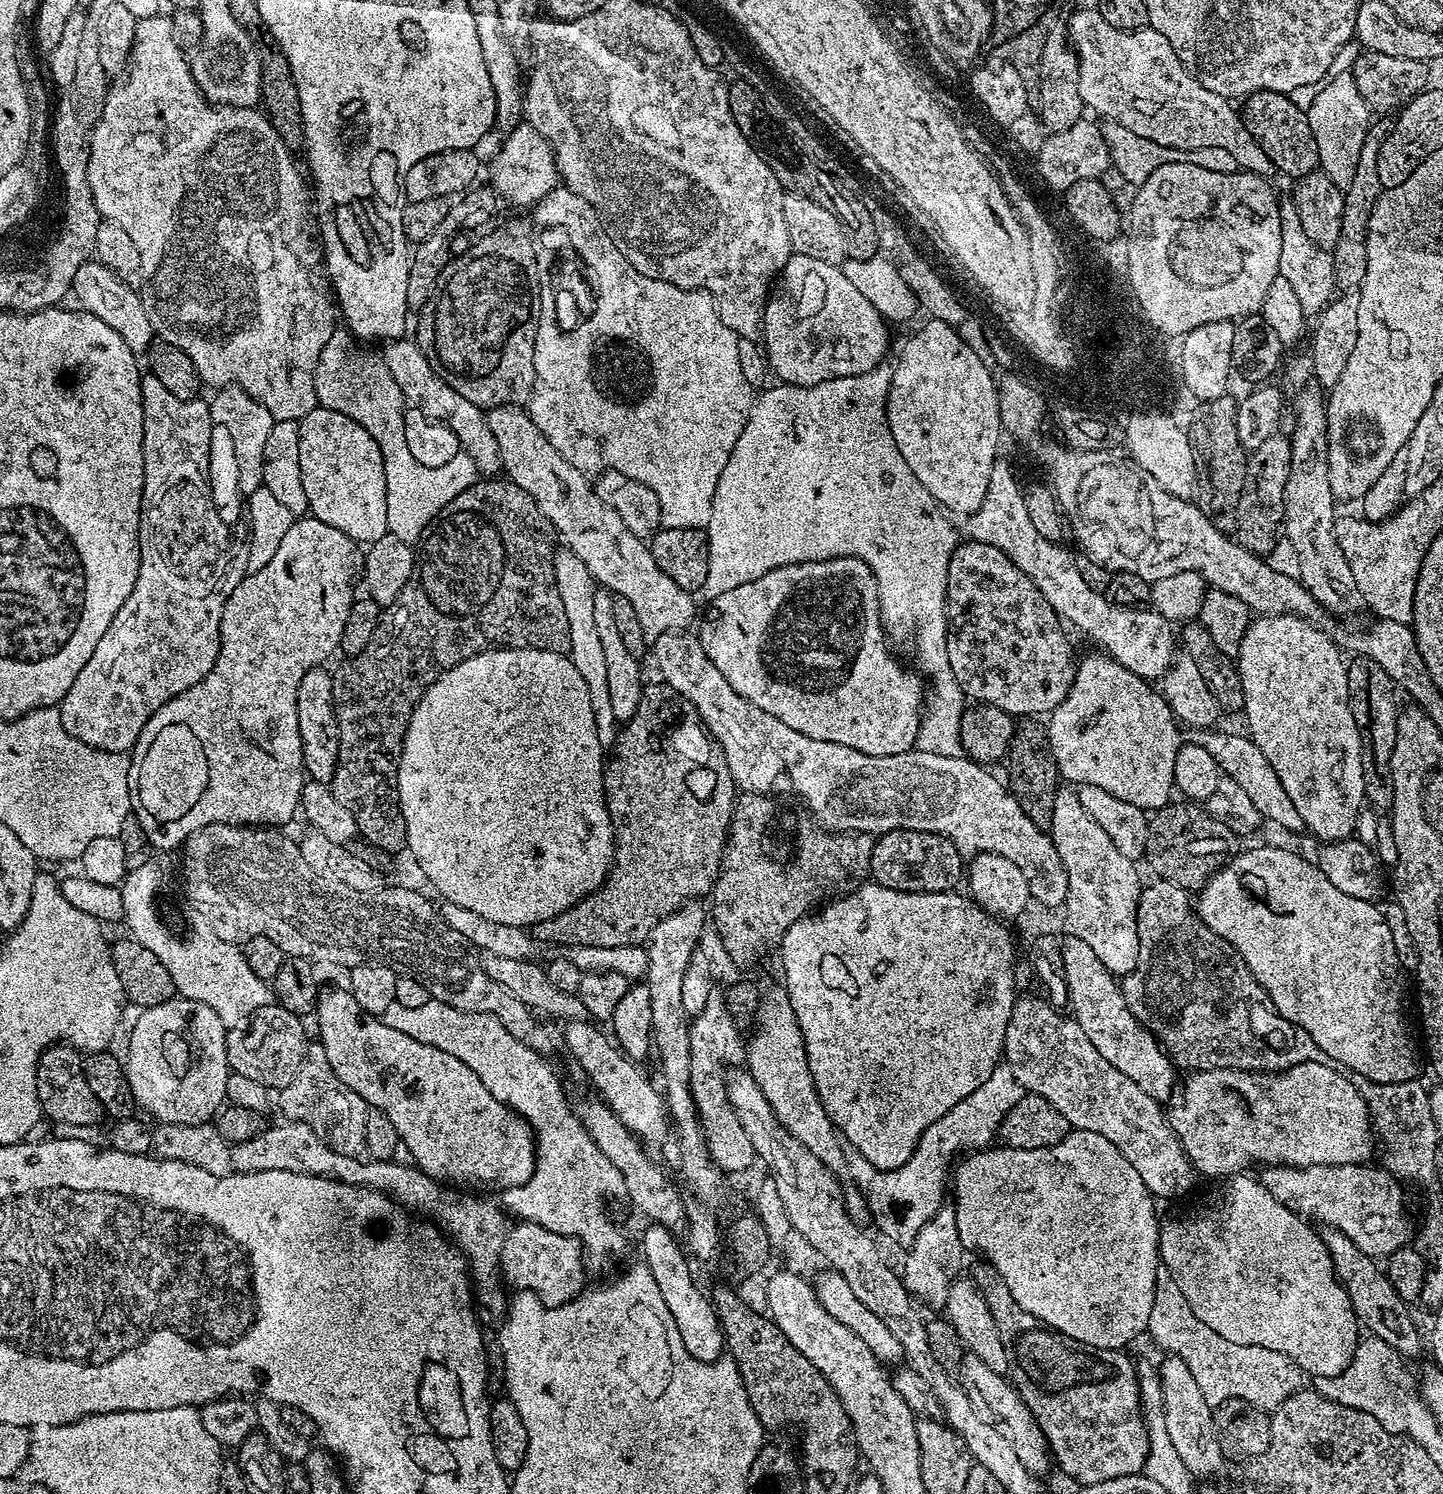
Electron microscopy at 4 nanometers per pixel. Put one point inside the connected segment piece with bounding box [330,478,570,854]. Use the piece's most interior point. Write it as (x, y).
(484, 578)

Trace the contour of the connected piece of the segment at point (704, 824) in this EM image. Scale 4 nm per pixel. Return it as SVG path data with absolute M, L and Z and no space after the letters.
M663 682L655 683L645 683L642 698L638 701L634 716L623 721L622 727L616 733L616 743L612 745L610 755L607 757L604 766L604 805L610 814L612 843L614 845L614 863L608 870L608 877L586 899L580 900L564 912L559 912L554 918L535 925L534 936L541 945L561 944L565 950L571 950L578 946L621 948L622 946L643 945L647 941L648 935L654 930L656 923L662 918L666 918L674 910L681 908L683 904L695 901L697 898L707 897L712 891L713 884L716 883L717 876L720 874L726 851L726 829L729 822L732 821L732 807L736 805L738 795L736 783L732 781L730 766L726 762L726 754L722 750L722 746L717 740L713 740L709 736L707 728L700 723L700 716L696 712L696 707L686 698L682 698L682 694L678 694L678 690L674 690L670 685Z

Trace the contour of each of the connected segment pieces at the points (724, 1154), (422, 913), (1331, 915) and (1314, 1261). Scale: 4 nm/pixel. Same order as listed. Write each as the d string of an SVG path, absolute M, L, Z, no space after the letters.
M693 1062L690 1066L690 1082L692 1083L692 1098L696 1103L696 1113L700 1116L700 1123L704 1129L704 1143L708 1150L708 1159L712 1160L725 1174L746 1170L757 1154L754 1146L750 1146L750 1138L746 1138L746 1130L742 1130L742 1122L738 1122L726 1098L721 1065Z
M242 824L202 826L202 830L194 830L194 834L190 834L188 839L184 841L182 845L183 852L184 892L188 895L188 904L205 920L201 921L206 925L208 931L214 933L218 938L237 946L243 946L250 938L265 936L271 938L277 946L282 946L285 957L297 956L303 960L312 961L313 965L316 966L321 966L320 964L341 964L341 969L344 970L359 964L390 966L390 970L394 970L397 976L409 976L414 978L414 982L422 982L422 986L426 986L431 999L442 1002L446 1006L454 1006L454 1010L473 1012L474 1014L490 1014L494 1018L498 1018L498 1022L502 1022L502 1026L506 1026L506 1030L510 1030L510 1034L514 1034L514 1038L518 1038L523 1044L539 1045L540 1024L536 1021L539 1019L533 1015L525 1004L518 1002L518 998L514 998L514 994L510 994L508 990L498 986L498 982L494 982L488 977L486 970L480 964L480 956L464 941L462 934L458 934L458 930L450 930L450 926L446 926L446 922L440 917L437 905L435 903L432 905L422 893L415 892L412 888L391 888L391 886L382 887L377 892L340 894L344 896L335 896L332 892L323 892L320 889L322 887L321 881L312 873L310 866L306 866L306 858L302 858L299 843L286 838L283 831L272 826L245 826Z
M1252 848L1249 852L1240 852L1236 857L1234 856L1200 889L1194 907L1201 922L1211 932L1218 934L1218 938L1222 938L1233 952L1244 959L1250 974L1259 982L1267 1003L1268 1000L1272 1003L1269 1005L1279 1014L1280 1019L1289 1020L1291 1024L1301 1028L1319 1046L1321 1053L1333 1065L1339 1066L1349 1073L1357 1072L1357 1077L1373 1080L1379 1084L1393 1084L1417 1079L1421 1075L1419 1073L1420 1060L1416 1057L1416 1044L1412 1041L1412 1032L1408 1029L1407 1018L1404 1017L1405 973L1400 967L1400 959L1394 950L1394 938L1390 934L1390 926L1384 921L1384 915L1381 914L1379 907L1370 901L1362 901L1342 894L1341 891L1334 888L1333 883L1309 857L1307 860L1306 857L1299 856L1298 853L1291 852L1288 848Z
M1236 1174L1227 1182L1217 1183L1220 1185L1213 1192L1206 1193L1204 1200L1198 1201L1189 1212L1184 1212L1173 1220L1165 1219L1160 1226L1160 1263L1176 1281L1176 1291L1182 1297L1183 1303L1184 1300L1188 1303L1188 1308L1192 1311L1189 1313L1198 1322L1210 1326L1214 1334L1226 1338L1226 1342L1238 1342L1238 1346L1266 1346L1266 1350L1278 1350L1290 1357L1300 1367L1301 1373L1308 1375L1309 1372L1312 1378L1336 1376L1352 1361L1358 1337L1362 1332L1350 1298L1340 1284L1340 1279L1336 1277L1332 1259L1320 1238L1320 1232L1312 1229L1315 1227L1305 1217L1282 1206L1282 1202L1278 1202L1278 1198L1274 1198L1274 1194L1270 1194L1270 1190L1266 1190L1255 1175L1248 1175L1252 1174Z

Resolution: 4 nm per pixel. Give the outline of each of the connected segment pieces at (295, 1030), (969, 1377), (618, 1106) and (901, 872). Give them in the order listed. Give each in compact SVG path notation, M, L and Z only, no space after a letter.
M275 1002L254 1010L243 1027L227 1033L225 1048L229 1069L251 1078L253 1082L262 1082L266 1089L285 1088L290 1078L298 1074L298 1066L302 1066L308 1051L310 1040L304 1037L304 1024L301 1017Z
M968 1354L960 1361L958 1383L966 1394L966 1398L970 1398L970 1406L974 1410L974 1414L978 1414L978 1418L982 1418L982 1422L986 1422L986 1426L994 1426L994 1430L998 1430L1006 1437L1010 1446L1014 1446L1014 1454L1018 1454L1018 1458L1021 1460L1022 1466L1026 1466L1026 1470L1043 1477L1044 1471L1048 1467L1050 1469L1053 1467L1054 1461L1048 1451L1048 1443L1034 1414L1030 1414L1026 1402L1022 1402L1016 1389L1001 1373L990 1370L980 1358Z
M585 1019L569 1020L563 1025L564 1044L568 1047L569 1054L580 1063L581 1070L596 1087L595 1095L608 1105L608 1109L620 1120L621 1126L645 1145L658 1143L670 1132L668 1109L664 1107L661 1089L655 1083L652 1085L636 1069L639 1067L629 1060L607 1035L604 1037L595 1027L599 1028L595 1023L587 1022Z
M890 830L875 837L870 854L870 876L875 883L899 892L951 892L966 872L965 857L946 838L922 830Z

